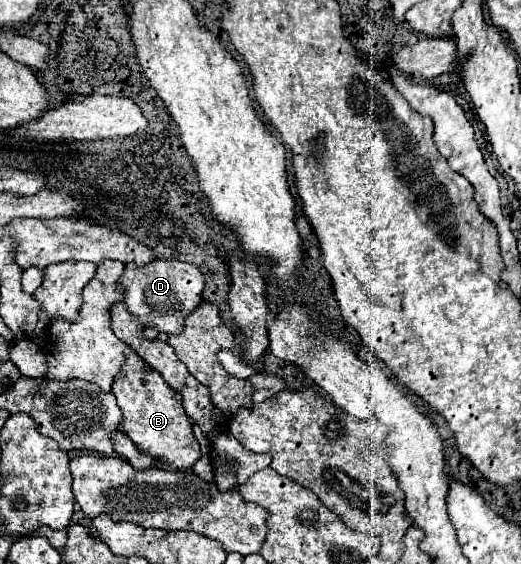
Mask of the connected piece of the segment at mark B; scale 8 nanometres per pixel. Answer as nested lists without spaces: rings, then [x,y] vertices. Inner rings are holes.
[[[126,349],[124,369],[114,379],[112,393],[118,399],[118,405],[124,413],[122,431],[136,443],[138,451],[154,457],[160,465],[174,469],[188,469],[200,459],[200,445],[192,433],[192,423],[186,417],[184,407],[176,401],[174,391],[166,381],[150,369],[134,349]]]

